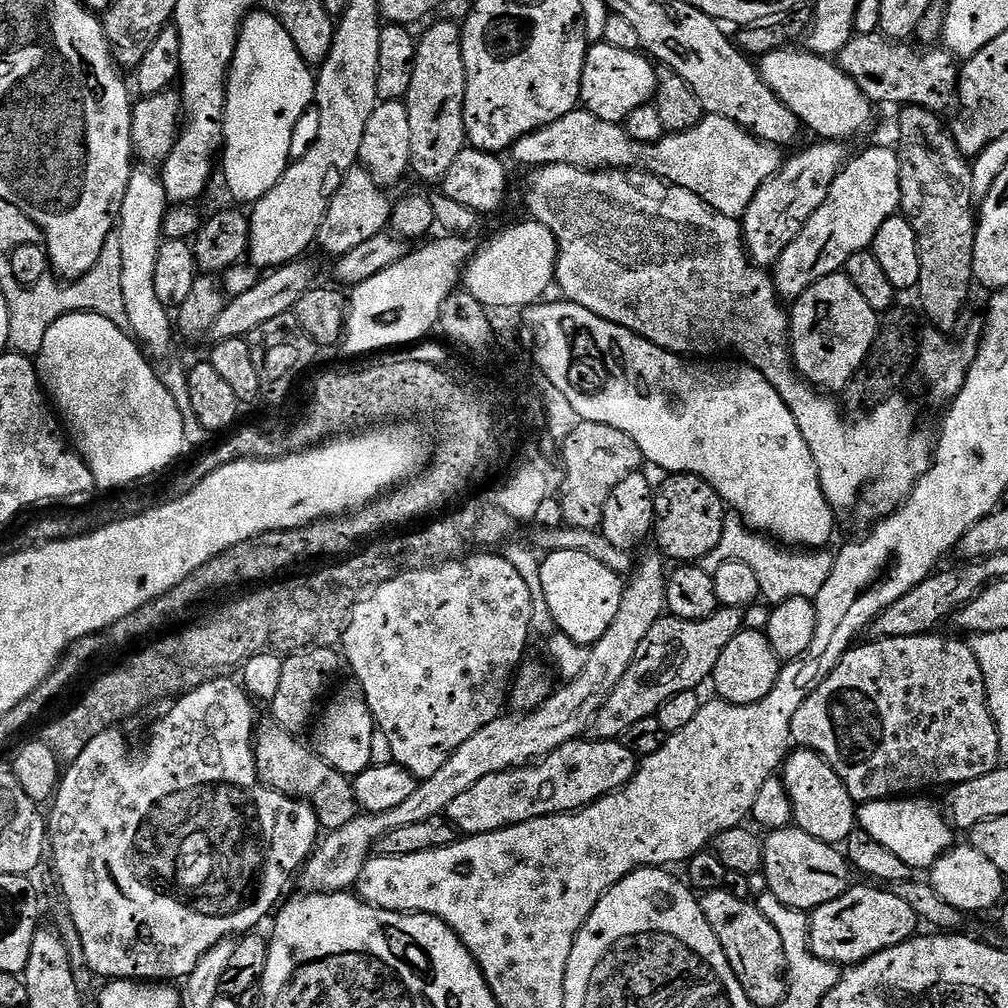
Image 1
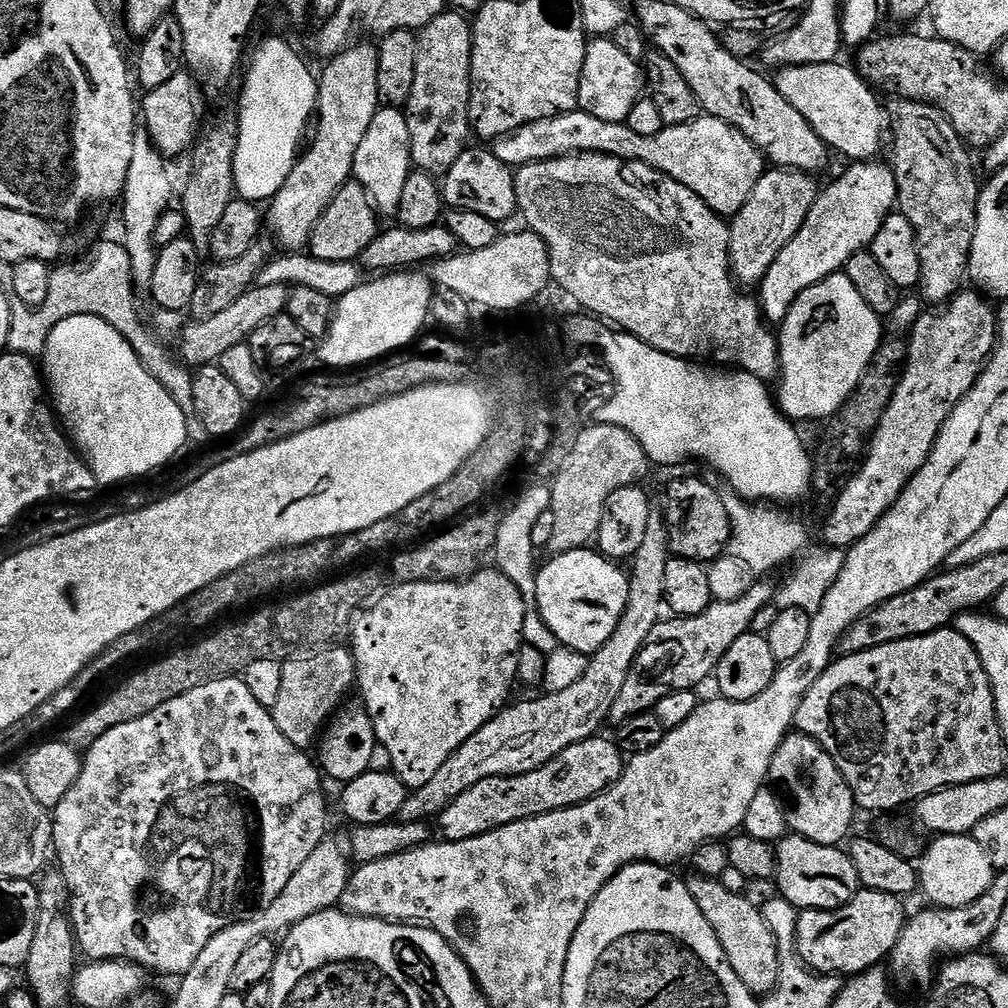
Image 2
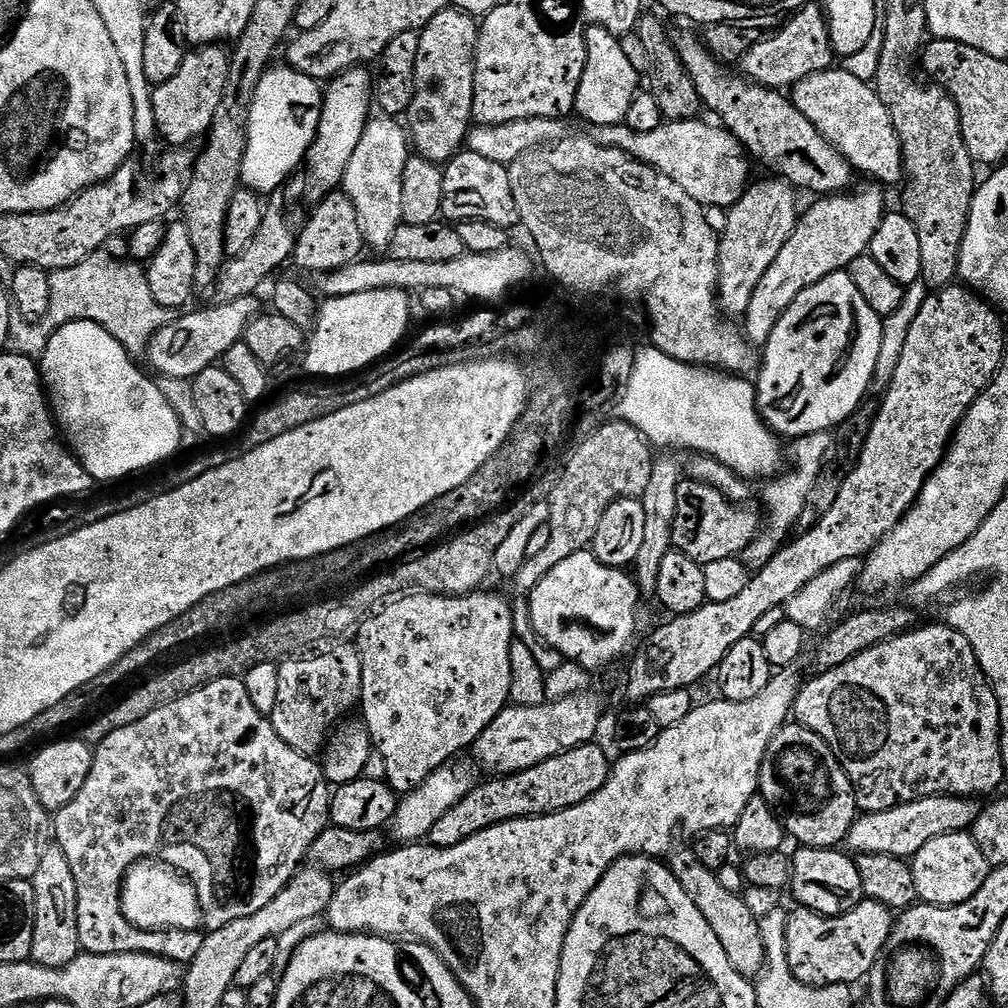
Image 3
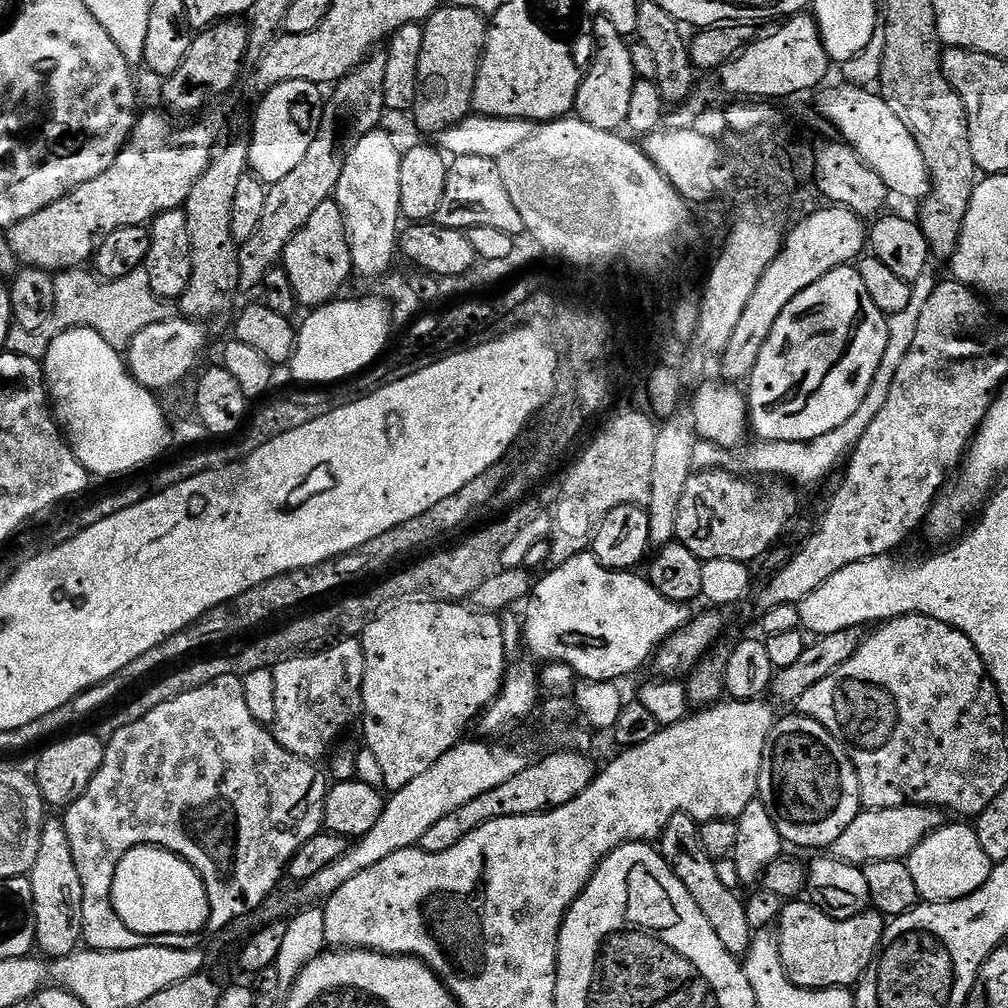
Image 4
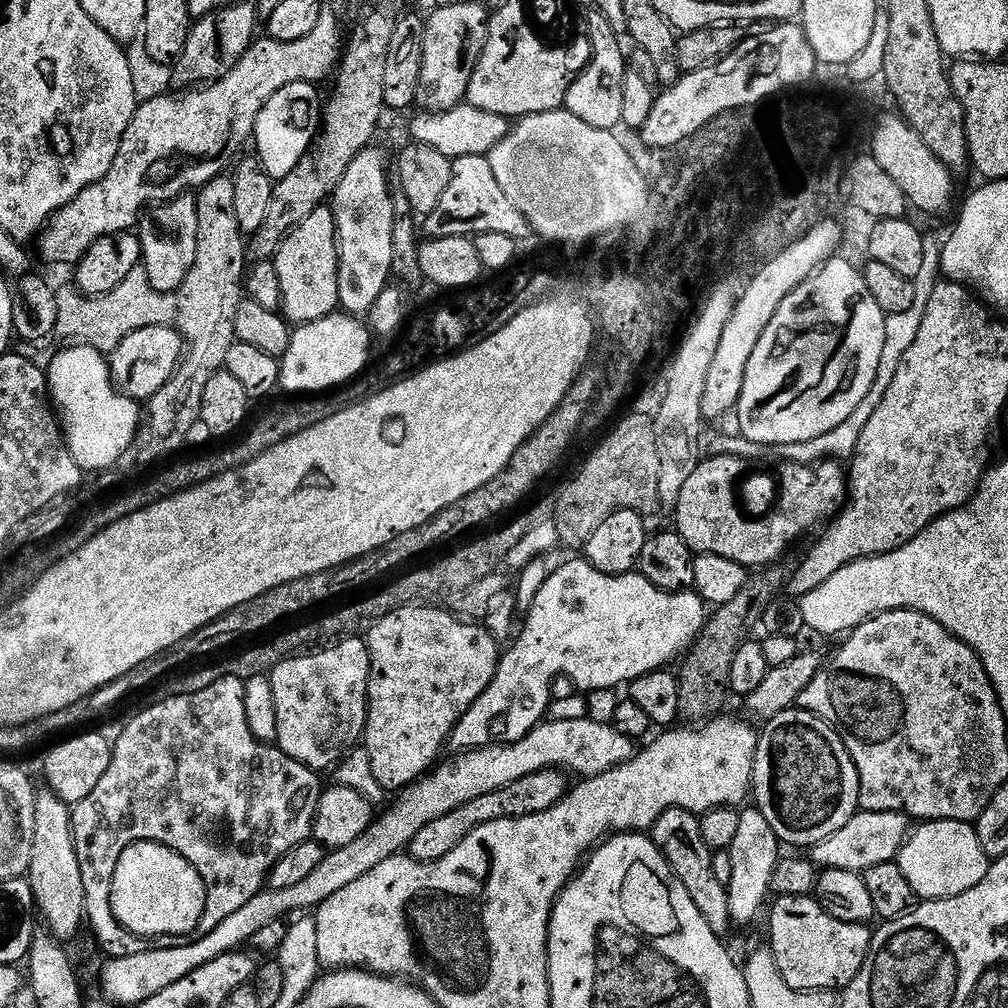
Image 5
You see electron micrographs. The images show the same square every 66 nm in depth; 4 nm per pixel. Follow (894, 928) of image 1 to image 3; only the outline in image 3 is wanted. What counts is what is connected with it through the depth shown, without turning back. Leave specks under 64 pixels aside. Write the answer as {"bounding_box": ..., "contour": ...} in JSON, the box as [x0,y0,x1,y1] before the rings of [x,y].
{"bounding_box":[784,898,894,988],"contour":[[[867,898],[840,916],[819,916],[802,907],[797,907],[795,911],[787,913],[784,925],[790,970],[798,982],[815,988],[831,984],[852,986],[855,980],[863,981],[882,954],[894,923],[893,909]]]}

